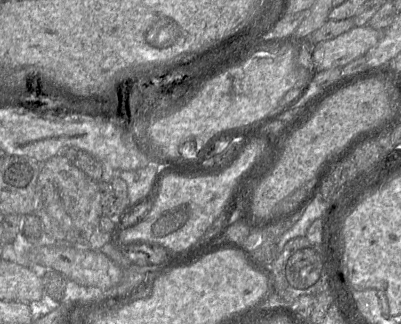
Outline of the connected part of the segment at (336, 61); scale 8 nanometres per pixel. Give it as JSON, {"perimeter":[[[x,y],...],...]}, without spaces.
{"perimeter":[[[355,26],[336,38],[312,45],[314,73],[344,67],[364,56],[380,40],[382,30]]]}

